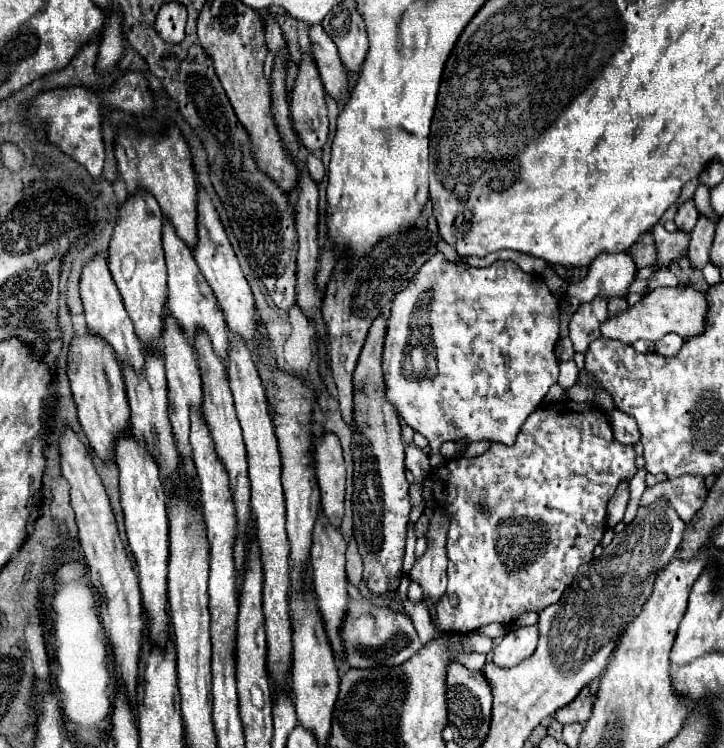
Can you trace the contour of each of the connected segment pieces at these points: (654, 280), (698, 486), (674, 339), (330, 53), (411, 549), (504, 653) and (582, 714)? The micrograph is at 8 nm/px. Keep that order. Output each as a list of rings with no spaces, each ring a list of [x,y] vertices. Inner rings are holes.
[[[662,268],[650,278],[648,286],[650,286],[650,290],[654,290],[658,286],[678,286],[678,278],[670,268]]]
[[[680,476],[674,480],[666,480],[660,482],[652,488],[646,488],[642,494],[640,504],[650,504],[654,502],[658,496],[666,496],[666,500],[674,506],[674,510],[678,512],[678,516],[684,522],[690,522],[694,518],[694,514],[702,508],[708,490],[704,486],[702,478],[692,478],[692,476]]]
[[[666,334],[660,342],[656,342],[656,352],[662,356],[676,356],[682,348],[684,338],[678,334]]]
[[[314,24],[310,28],[310,44],[312,44],[312,54],[318,64],[322,82],[326,92],[336,100],[346,104],[350,90],[348,90],[348,74],[340,62],[340,56],[336,54],[334,42],[328,38],[324,28],[320,24]]]
[[[410,522],[407,524],[407,538],[406,538],[406,548],[405,556],[402,565],[402,574],[409,572],[412,569],[415,562],[415,526]]]
[[[524,626],[518,630],[510,630],[504,640],[494,648],[494,664],[496,666],[516,666],[524,658],[536,650],[538,626]]]
[[[584,688],[568,706],[556,710],[556,720],[564,726],[572,722],[586,724],[590,718],[590,712],[592,712],[592,694],[588,688]]]

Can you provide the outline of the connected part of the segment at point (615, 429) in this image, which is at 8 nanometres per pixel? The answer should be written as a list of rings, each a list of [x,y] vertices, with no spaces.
[[[612,410],[610,412],[610,426],[612,426],[612,434],[614,440],[622,442],[622,444],[636,444],[640,440],[640,432],[636,430],[636,422],[632,422],[632,418],[620,414],[620,410]]]

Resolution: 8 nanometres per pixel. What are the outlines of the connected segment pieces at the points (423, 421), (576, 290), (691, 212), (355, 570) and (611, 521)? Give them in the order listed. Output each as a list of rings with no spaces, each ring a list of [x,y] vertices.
[[[434,254],[410,280],[408,288],[396,294],[392,304],[392,314],[388,318],[388,332],[386,332],[386,344],[384,344],[384,378],[386,378],[386,396],[396,406],[398,414],[410,424],[416,432],[422,436],[428,436],[430,452],[430,472],[434,472],[445,458],[438,449],[444,442],[498,442],[498,444],[514,444],[516,436],[520,432],[520,426],[526,422],[526,418],[538,408],[546,392],[552,384],[558,380],[558,360],[554,356],[554,346],[558,342],[558,300],[548,290],[546,282],[538,274],[526,274],[522,272],[514,262],[494,262],[488,268],[460,268],[452,262],[448,262],[442,254]]]
[[[626,252],[600,254],[592,262],[584,279],[568,286],[567,294],[580,302],[590,302],[596,296],[602,296],[604,300],[626,298],[628,288],[634,282],[634,274],[636,268]]]
[[[692,200],[684,202],[680,208],[678,208],[678,214],[674,218],[678,230],[684,230],[684,232],[692,232],[692,228],[696,226],[696,218],[698,218],[698,210],[694,206]]]
[[[352,536],[348,540],[348,550],[346,550],[346,574],[354,586],[358,586],[358,582],[362,580],[362,558],[358,554],[358,546]]]
[[[622,482],[616,493],[609,500],[607,506],[607,525],[613,528],[622,521],[627,503],[629,501],[629,483]]]

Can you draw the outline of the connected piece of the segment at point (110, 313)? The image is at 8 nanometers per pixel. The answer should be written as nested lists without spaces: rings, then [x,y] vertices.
[[[100,252],[100,254],[96,254],[96,256],[92,256],[90,260],[84,262],[82,276],[80,276],[80,296],[82,296],[82,306],[84,306],[88,330],[98,332],[114,348],[118,362],[128,362],[136,372],[140,372],[142,366],[144,366],[144,352],[140,348],[136,334],[134,334],[132,320],[128,318],[128,314],[124,310],[120,290],[118,290],[112,274],[108,270],[106,254]]]

